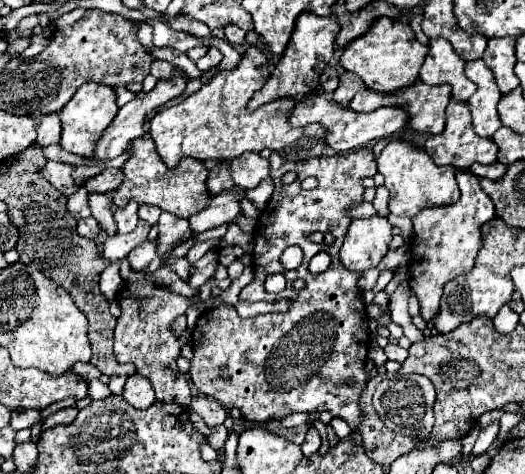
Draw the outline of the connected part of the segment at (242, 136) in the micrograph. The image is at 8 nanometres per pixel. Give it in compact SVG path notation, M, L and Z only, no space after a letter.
M246 54L236 70L218 72L210 84L202 86L186 100L156 112L156 116L150 120L150 136L162 160L170 168L176 168L182 158L232 160L244 152L260 152L264 148L282 154L292 154L294 150L294 160L320 156L326 148L324 128L320 124L310 124L296 130L288 124L288 114L297 103L293 98L275 100L254 112L246 108L252 94L260 90L268 78L270 72L266 60L260 64L252 54Z

